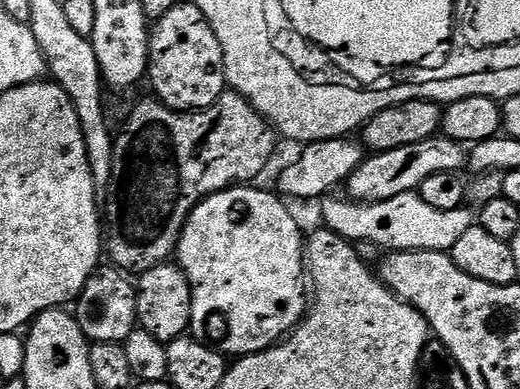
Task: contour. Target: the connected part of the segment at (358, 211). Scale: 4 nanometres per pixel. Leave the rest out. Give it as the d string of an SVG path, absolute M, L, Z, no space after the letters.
M418 192L400 194L396 198L388 198L375 204L359 204L357 200L345 195L336 195L327 194L321 198L321 223L346 240L359 245L375 244L376 247L386 248L382 250L390 252L428 250L449 253L450 248L456 246L457 240L476 224L475 213L469 207L463 206L447 212L436 210L436 206L428 206L428 202L424 202Z

